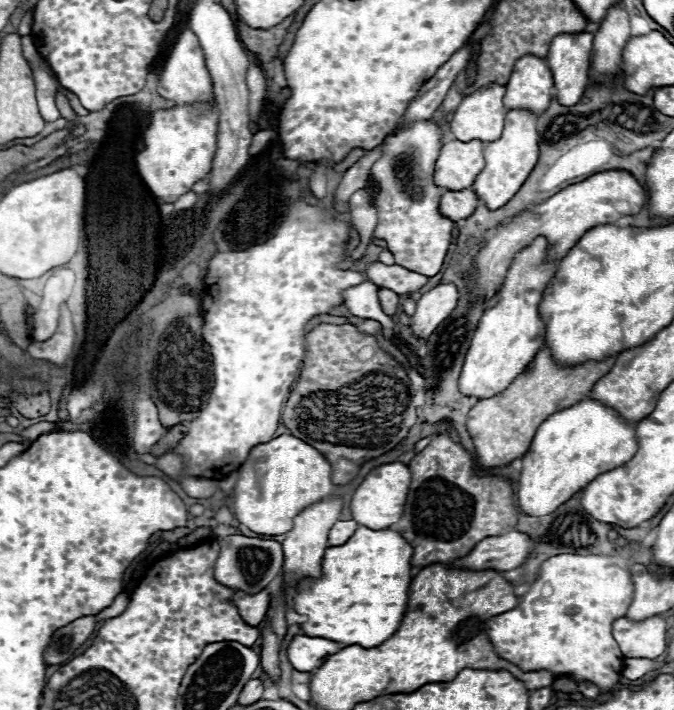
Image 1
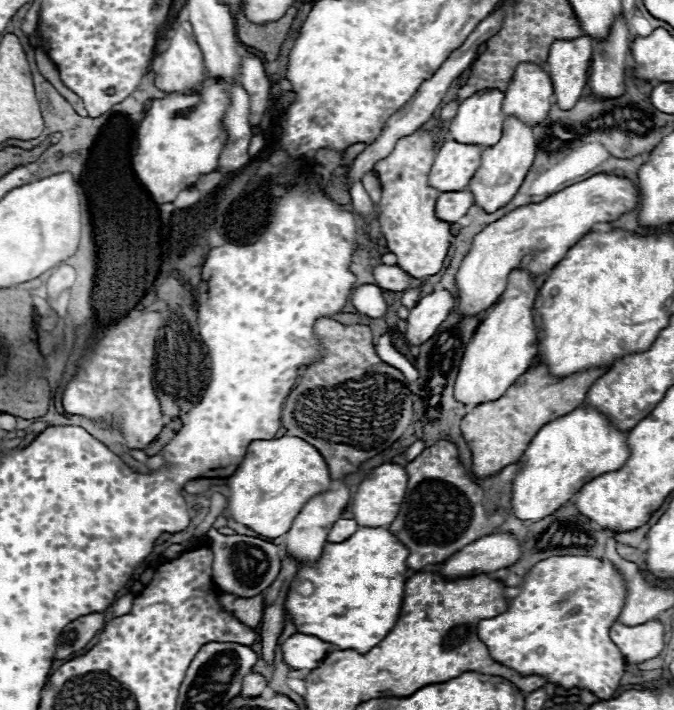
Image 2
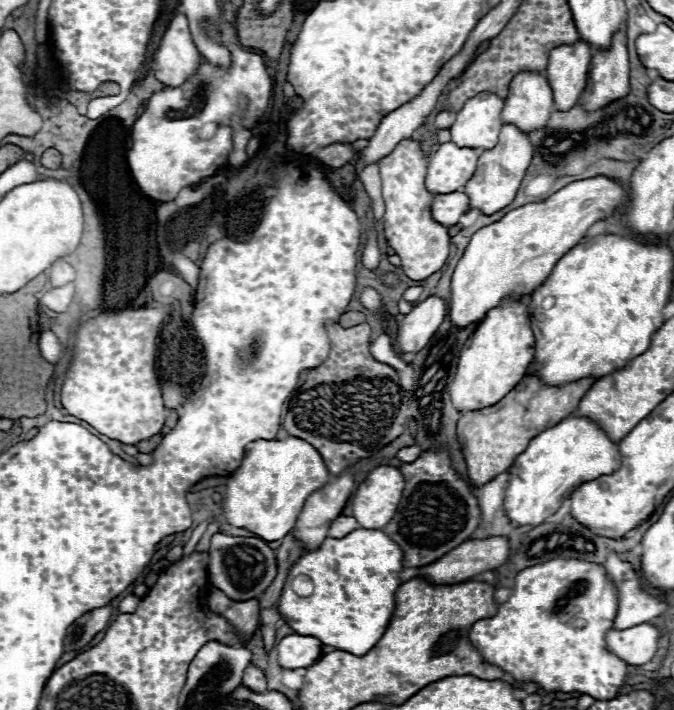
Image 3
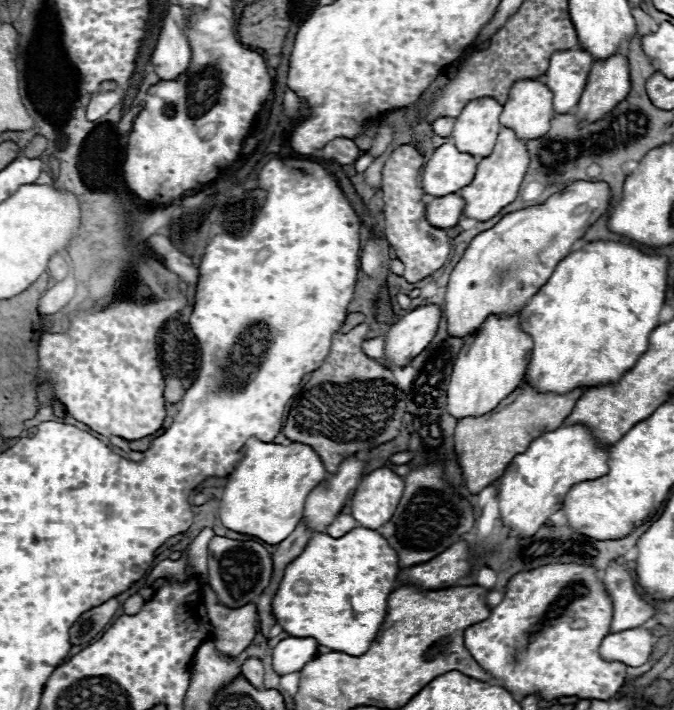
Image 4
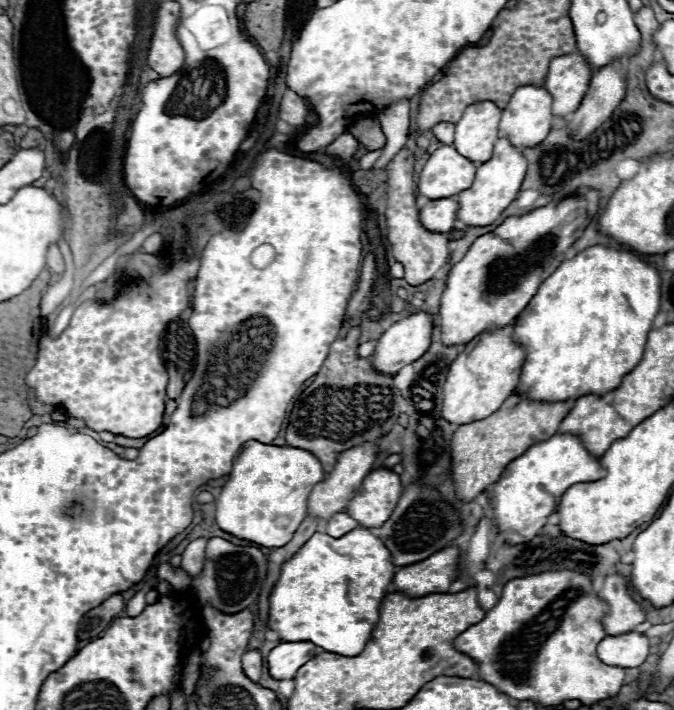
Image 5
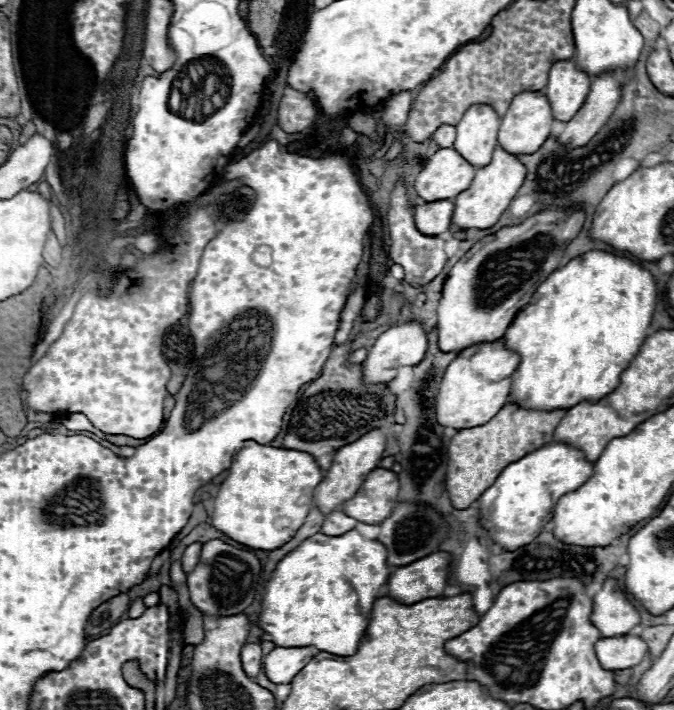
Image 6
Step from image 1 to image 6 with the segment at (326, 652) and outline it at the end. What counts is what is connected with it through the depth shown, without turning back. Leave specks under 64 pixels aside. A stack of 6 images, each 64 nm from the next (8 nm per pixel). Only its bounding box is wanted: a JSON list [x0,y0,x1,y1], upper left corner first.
[264,648,318,684]

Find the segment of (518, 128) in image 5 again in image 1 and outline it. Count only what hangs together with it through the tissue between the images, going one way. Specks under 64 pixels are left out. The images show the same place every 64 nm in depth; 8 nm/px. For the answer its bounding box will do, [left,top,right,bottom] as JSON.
[506,56,554,116]

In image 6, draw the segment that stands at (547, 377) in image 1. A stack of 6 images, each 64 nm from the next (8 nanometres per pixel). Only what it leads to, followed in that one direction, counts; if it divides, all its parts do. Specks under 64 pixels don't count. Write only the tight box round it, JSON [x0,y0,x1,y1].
[446,402,564,510]

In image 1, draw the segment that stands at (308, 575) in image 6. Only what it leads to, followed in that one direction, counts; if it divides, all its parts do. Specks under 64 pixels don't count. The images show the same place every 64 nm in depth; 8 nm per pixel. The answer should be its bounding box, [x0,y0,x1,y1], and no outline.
[292,526,412,648]

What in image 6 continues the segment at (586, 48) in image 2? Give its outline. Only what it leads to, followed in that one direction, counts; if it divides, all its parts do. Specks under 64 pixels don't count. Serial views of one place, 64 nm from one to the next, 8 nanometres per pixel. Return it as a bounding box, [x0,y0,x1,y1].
[544,60,590,122]

